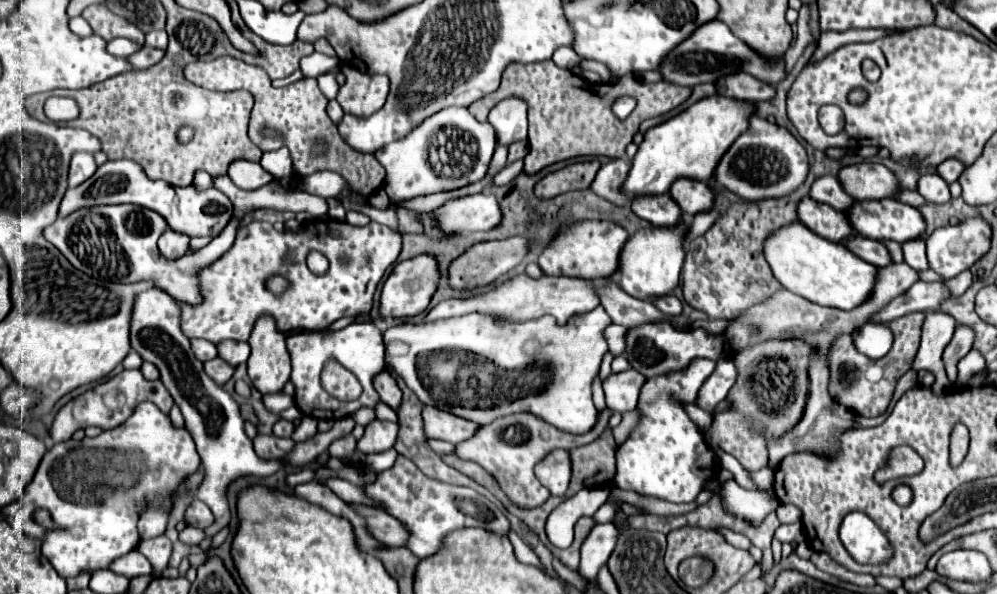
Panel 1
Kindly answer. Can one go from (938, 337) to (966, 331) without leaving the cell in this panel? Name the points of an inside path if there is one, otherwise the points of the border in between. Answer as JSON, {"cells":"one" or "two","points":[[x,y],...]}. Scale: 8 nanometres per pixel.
{"cells":"two","points":[[952,388],[951,382],[947,378],[942,355],[948,342],[950,342],[954,335],[957,323]]}

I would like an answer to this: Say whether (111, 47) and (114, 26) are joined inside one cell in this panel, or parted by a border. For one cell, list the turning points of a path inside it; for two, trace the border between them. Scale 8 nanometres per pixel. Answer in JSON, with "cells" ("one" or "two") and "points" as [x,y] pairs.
{"cells":"two","points":[[107,43],[122,37],[143,46]]}

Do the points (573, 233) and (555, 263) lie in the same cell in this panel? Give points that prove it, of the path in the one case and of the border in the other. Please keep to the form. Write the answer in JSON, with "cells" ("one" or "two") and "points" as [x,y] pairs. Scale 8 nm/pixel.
{"cells":"one","points":[[565,250]]}

